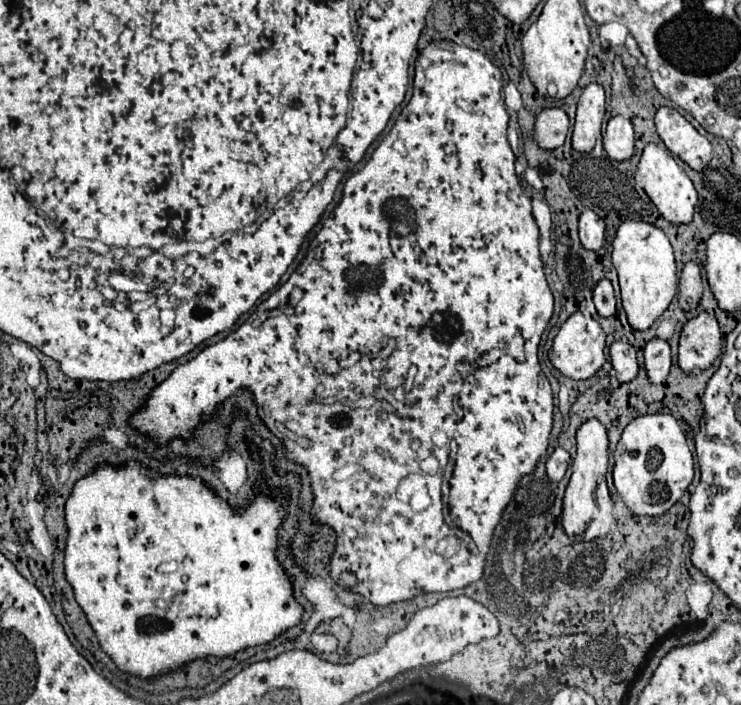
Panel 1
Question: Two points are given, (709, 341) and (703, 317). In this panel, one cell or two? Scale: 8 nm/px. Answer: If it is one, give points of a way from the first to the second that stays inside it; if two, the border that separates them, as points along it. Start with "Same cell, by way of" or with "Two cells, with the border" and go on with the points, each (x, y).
Same cell, by way of (702, 329)

